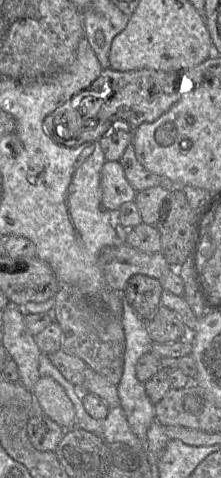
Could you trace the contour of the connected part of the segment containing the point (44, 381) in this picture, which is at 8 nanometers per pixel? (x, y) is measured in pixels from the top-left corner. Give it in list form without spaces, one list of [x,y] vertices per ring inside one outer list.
[[[40,377],[32,390],[45,415],[64,429],[75,426],[75,408],[65,389],[52,377]]]

